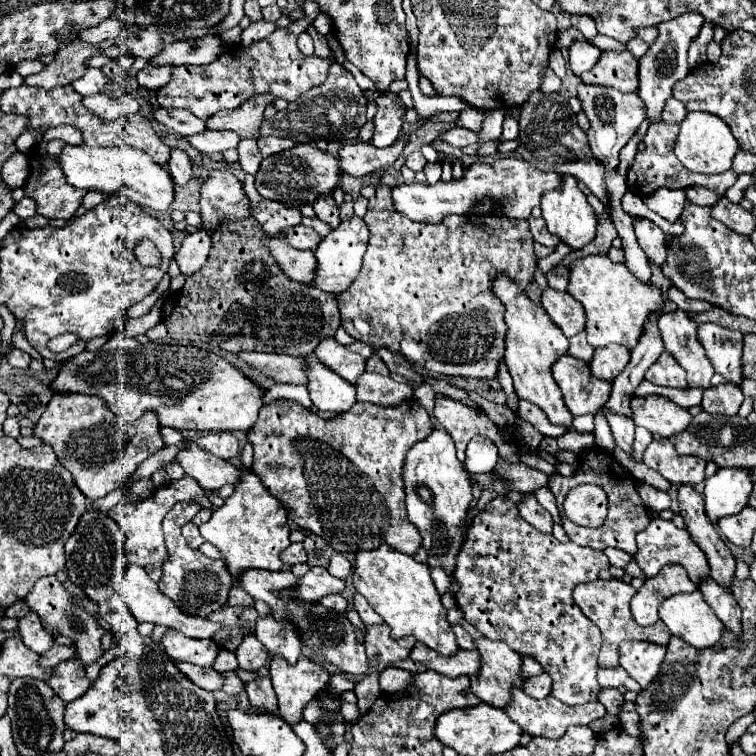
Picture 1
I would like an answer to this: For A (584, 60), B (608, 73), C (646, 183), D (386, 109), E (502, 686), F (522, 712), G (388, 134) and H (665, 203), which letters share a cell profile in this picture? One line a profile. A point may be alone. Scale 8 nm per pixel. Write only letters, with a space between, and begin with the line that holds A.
A
B
C
D G
E
F
H

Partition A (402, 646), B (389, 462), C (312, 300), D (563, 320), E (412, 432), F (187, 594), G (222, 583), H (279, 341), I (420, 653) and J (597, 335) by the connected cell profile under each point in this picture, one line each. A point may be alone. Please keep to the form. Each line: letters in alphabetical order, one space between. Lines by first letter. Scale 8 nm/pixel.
A
B E
C H
D
F G
I
J

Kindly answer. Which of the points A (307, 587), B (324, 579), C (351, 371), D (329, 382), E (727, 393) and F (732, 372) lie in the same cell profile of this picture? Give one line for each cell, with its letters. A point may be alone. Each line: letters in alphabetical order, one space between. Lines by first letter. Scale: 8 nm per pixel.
A B
C
D
E
F

